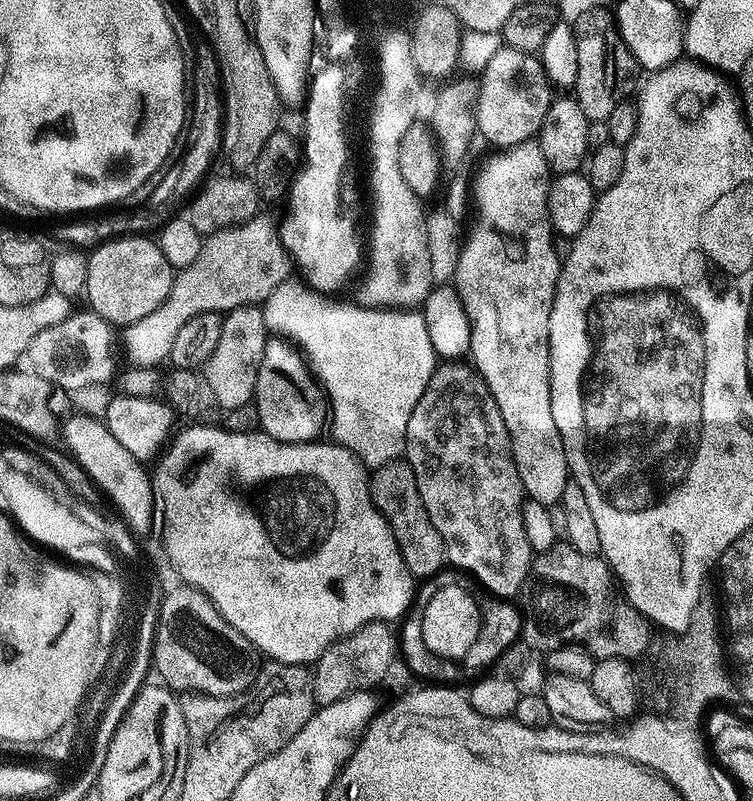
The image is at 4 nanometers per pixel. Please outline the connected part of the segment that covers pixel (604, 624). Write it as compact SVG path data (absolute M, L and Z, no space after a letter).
M557 542L550 550L539 553L533 559L523 600L522 638L537 653L547 654L564 644L579 644L597 660L632 662L635 661L635 656L640 656L647 650L652 632L654 633L650 621L622 595L614 573L603 555L582 554L582 550L574 550L574 546L567 542Z

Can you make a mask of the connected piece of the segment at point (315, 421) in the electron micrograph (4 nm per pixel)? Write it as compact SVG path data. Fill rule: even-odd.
M279 338L269 339L264 347L256 375L254 403L260 428L283 444L306 444L315 441L323 428L325 431L326 408L322 403L322 390L297 349Z

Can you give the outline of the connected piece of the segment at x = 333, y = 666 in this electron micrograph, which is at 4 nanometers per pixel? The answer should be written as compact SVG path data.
M391 623L367 624L354 634L335 640L314 664L312 689L317 705L338 702L338 698L346 698L355 692L375 689L375 684L380 684L387 678L395 660L397 663L398 636Z

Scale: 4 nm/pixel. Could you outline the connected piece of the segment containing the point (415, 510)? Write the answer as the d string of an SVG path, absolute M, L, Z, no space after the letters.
M401 458L373 467L368 478L368 489L374 506L380 511L382 518L386 518L394 534L394 542L398 542L406 570L410 570L413 578L435 576L446 564L442 534L434 530L430 514L426 514L426 506L422 506L422 494L418 494L418 482L408 461Z

